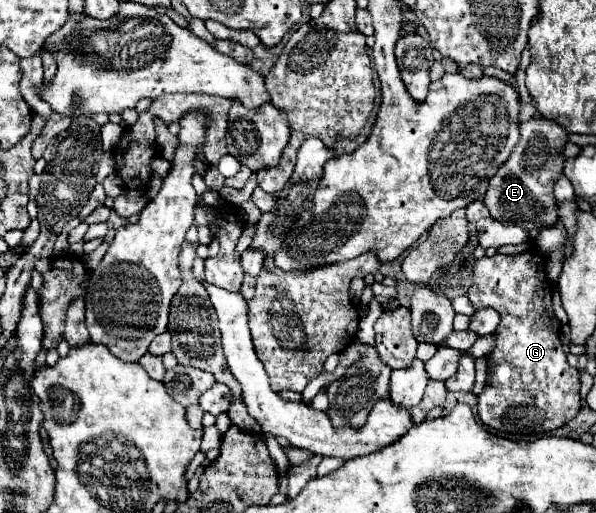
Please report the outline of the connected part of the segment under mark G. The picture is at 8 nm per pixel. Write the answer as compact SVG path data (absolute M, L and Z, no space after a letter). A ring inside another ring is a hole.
M528 247L520 255L500 255L482 257L474 263L472 287L466 297L472 301L474 309L492 307L500 313L500 325L494 331L496 345L486 355L488 379L484 391L478 395L478 417L484 425L516 435L538 435L566 425L580 411L580 371L572 369L562 351L558 339L560 327L552 309L554 285L546 277L546 255L536 247Z

